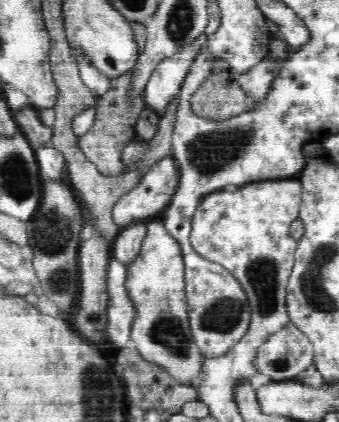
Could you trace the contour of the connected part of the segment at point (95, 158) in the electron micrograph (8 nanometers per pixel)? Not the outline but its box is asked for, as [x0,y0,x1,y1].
[78,70,147,176]

